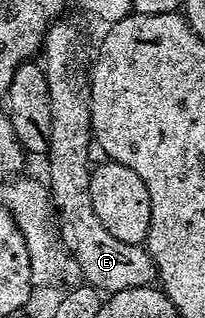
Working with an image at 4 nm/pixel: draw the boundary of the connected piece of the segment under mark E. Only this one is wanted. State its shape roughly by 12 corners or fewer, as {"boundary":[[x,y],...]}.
{"boundary":[[52,21],[45,154],[57,232],[86,284],[151,285],[143,245],[113,239],[93,211],[91,87],[83,37]]}

